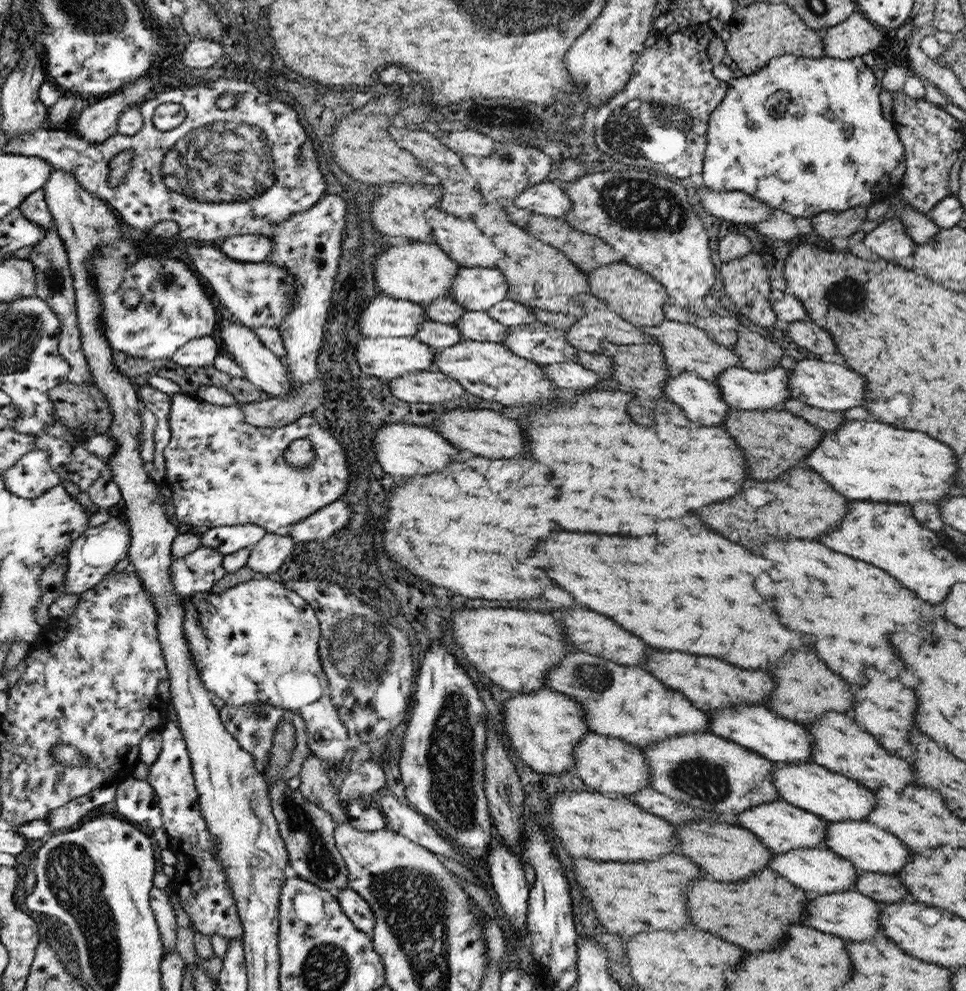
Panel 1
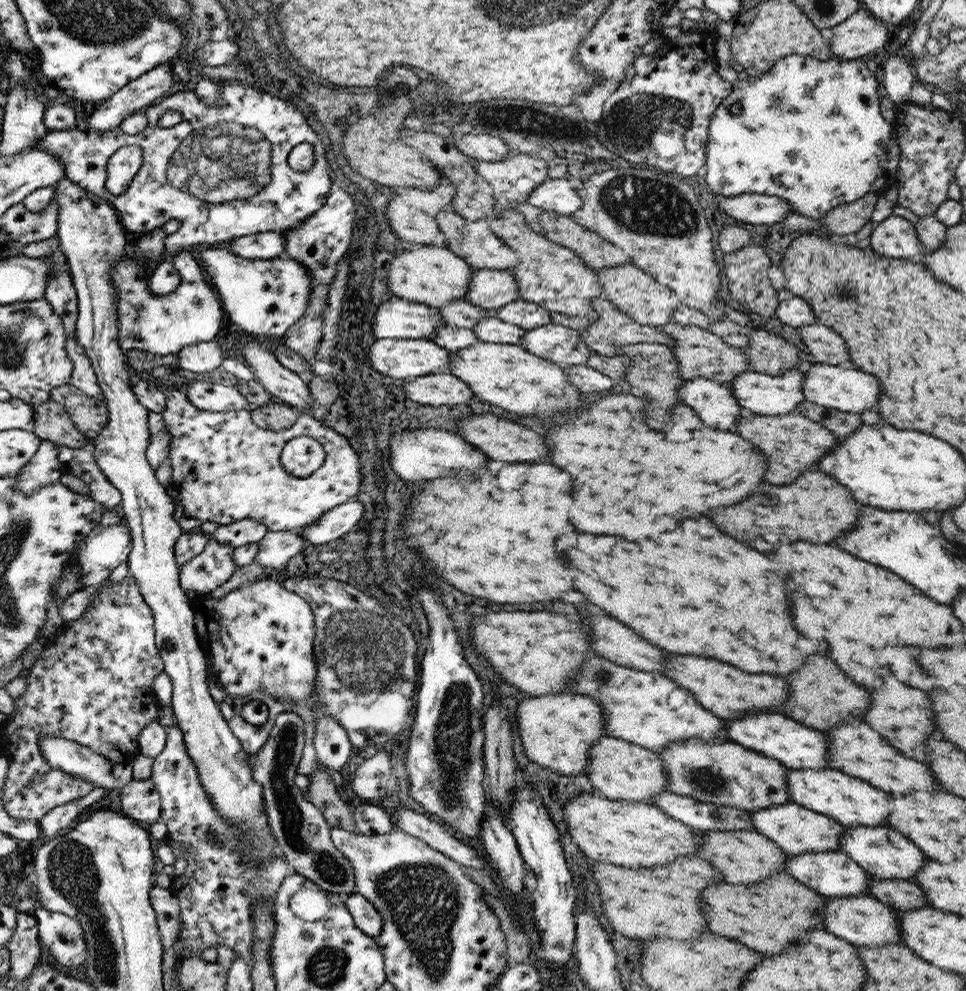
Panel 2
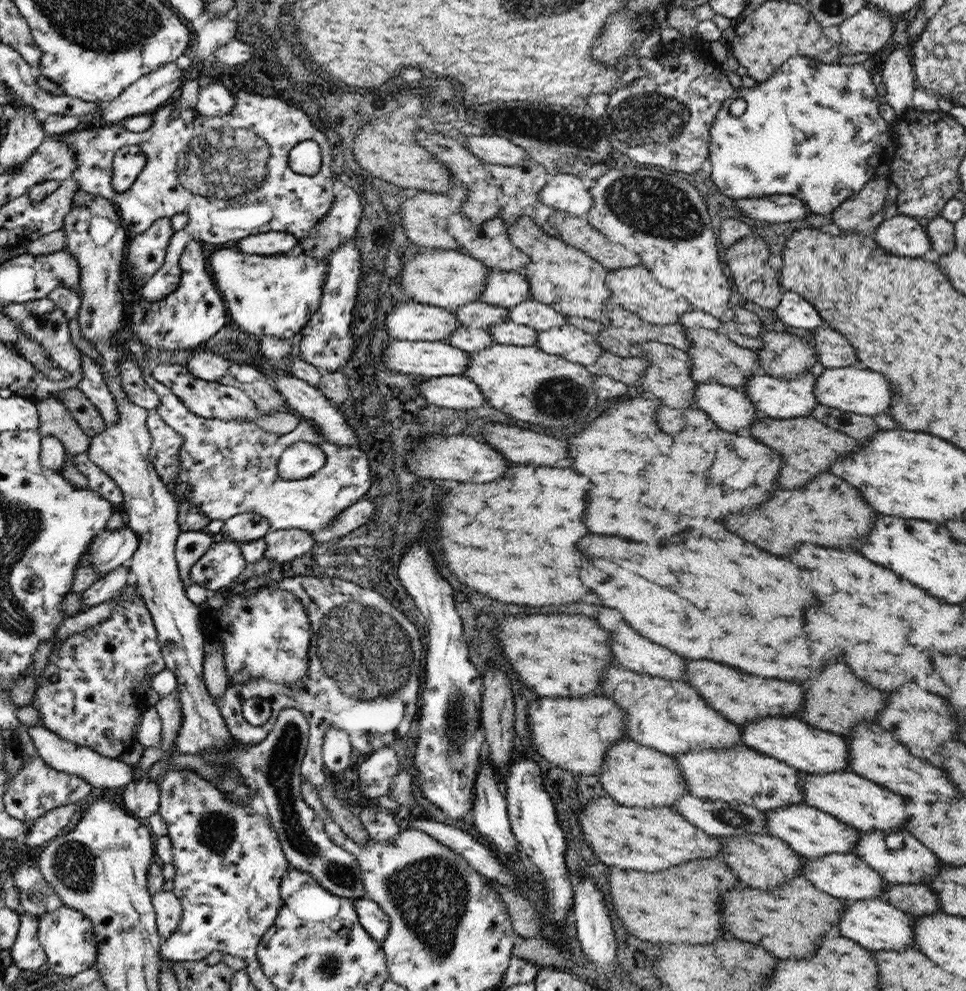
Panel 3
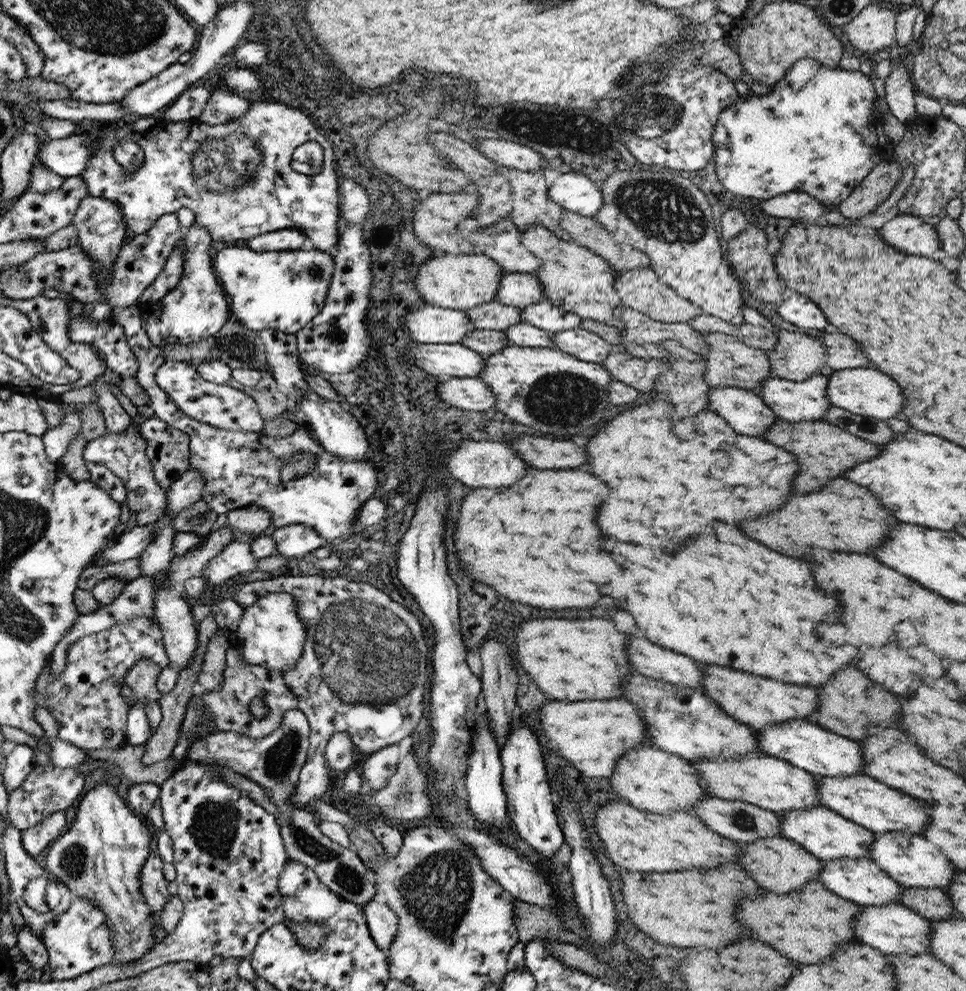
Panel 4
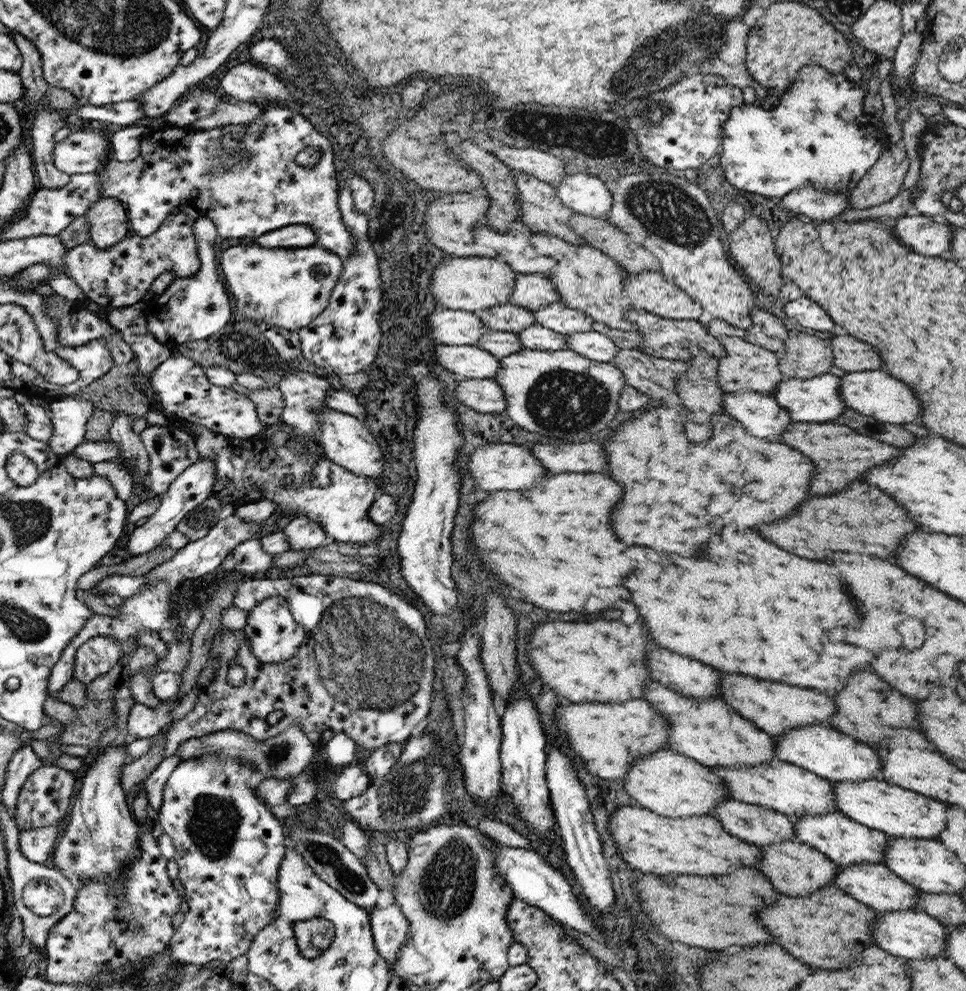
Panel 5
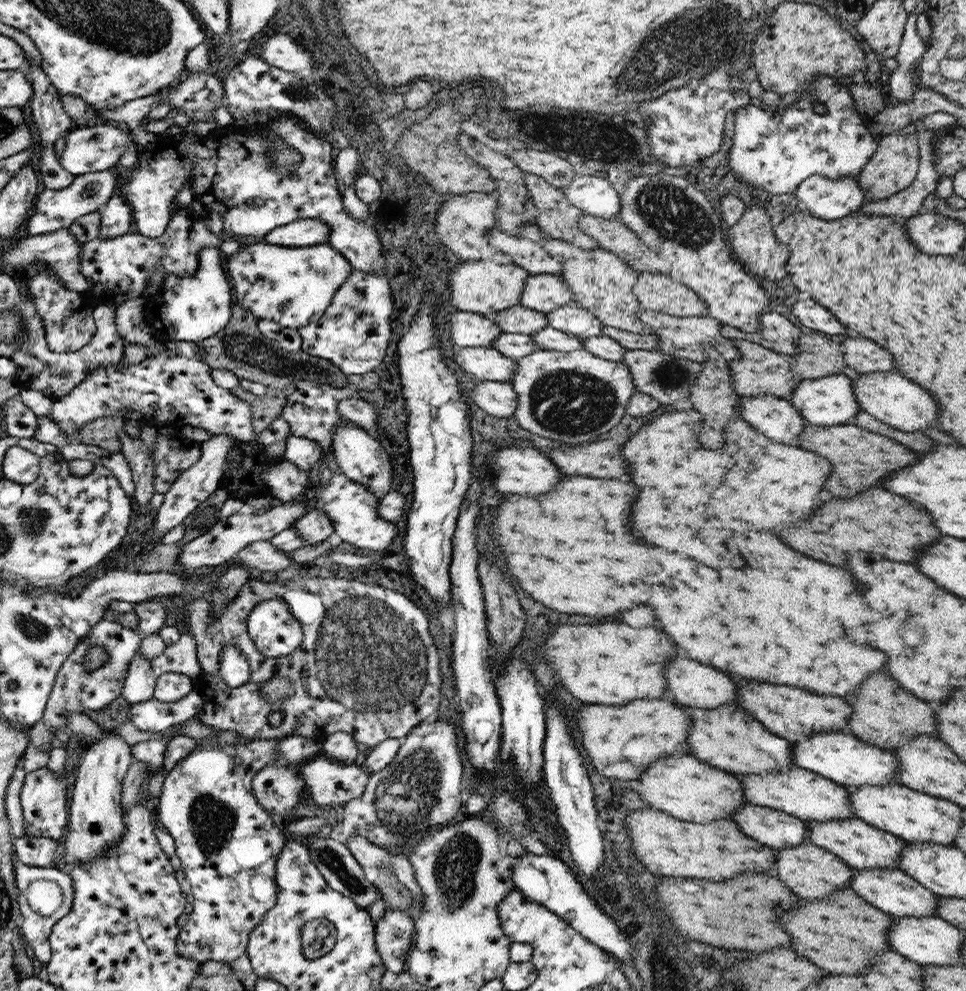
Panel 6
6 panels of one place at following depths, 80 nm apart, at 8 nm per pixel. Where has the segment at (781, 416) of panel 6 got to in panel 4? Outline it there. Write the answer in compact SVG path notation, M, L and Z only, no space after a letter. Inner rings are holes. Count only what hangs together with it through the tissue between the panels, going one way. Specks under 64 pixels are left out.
M709 387L709 410L722 416L736 432L744 436L763 437L780 419L765 405L756 391Z

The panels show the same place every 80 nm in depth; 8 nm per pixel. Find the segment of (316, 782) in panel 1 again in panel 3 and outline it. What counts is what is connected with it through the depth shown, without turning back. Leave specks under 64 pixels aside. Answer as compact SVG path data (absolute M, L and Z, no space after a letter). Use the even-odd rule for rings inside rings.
M328 778L323 789L318 792L321 802L329 810L326 814L325 824L330 824L331 822L338 824L356 842L373 842L373 838L365 832L359 818L356 818L353 812L340 804L335 797L333 787L334 783Z

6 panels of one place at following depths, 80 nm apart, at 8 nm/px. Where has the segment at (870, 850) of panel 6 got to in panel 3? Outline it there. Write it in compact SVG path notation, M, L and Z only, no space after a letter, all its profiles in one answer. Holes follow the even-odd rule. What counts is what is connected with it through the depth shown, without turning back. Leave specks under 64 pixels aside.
M793 804L785 808L768 810L765 817L767 818L767 822L764 822L766 833L787 842L788 846L791 846L799 855L807 858L823 857L834 853L852 853L860 837L858 829L844 824L828 812L806 804Z

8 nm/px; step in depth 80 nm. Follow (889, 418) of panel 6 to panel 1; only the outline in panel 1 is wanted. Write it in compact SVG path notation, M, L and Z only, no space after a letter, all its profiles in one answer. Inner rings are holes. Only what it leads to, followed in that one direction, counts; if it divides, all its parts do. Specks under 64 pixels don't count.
M820 359L801 360L789 374L789 386L791 398L805 402L820 410L843 412L862 406L864 404L864 392L866 392L866 382L860 378L860 374L848 370L848 367L834 363L822 362Z

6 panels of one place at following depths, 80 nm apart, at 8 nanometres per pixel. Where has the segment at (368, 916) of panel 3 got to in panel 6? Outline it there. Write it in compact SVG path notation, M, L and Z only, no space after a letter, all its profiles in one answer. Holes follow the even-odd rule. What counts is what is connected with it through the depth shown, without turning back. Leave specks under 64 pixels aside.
M386 910L385 916L376 922L375 944L388 971L398 975L404 971L414 936L414 919L404 911Z

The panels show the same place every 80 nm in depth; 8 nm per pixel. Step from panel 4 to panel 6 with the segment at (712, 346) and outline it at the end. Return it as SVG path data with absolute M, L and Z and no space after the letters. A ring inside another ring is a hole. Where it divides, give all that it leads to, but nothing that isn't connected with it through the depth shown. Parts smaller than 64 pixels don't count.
M736 340L738 346L738 359L732 359L729 364L731 366L731 388L740 396L764 396L770 395L779 399L786 399L790 396L799 384L800 378L796 376L791 369L794 360L790 355L776 354L770 352L766 348L762 348L759 344Z

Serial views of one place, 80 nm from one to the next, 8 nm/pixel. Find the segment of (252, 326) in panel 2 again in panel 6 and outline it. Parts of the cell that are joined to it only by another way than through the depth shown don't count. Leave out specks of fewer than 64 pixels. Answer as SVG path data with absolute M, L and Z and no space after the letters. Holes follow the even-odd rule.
M261 242L230 254L226 266L240 306L259 319L273 320L284 328L298 330L327 312L335 291L354 270L344 254L326 243L290 248Z

